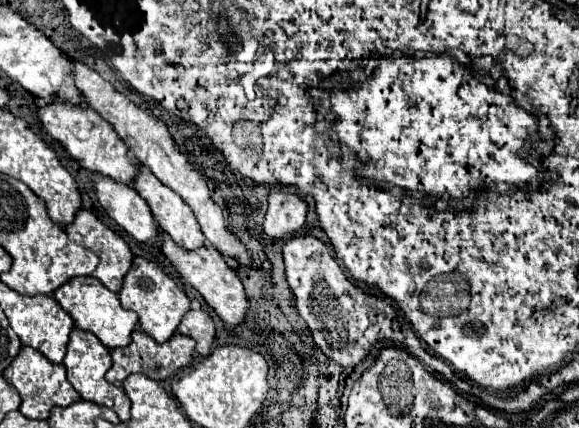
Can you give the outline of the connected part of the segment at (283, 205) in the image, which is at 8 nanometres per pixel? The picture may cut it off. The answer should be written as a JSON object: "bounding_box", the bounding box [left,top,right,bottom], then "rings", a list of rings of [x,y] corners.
{"bounding_box":[264,189,306,241],"rings":[[[288,189],[272,191],[268,197],[268,211],[264,219],[264,233],[278,241],[298,233],[306,221],[306,203]]]}

